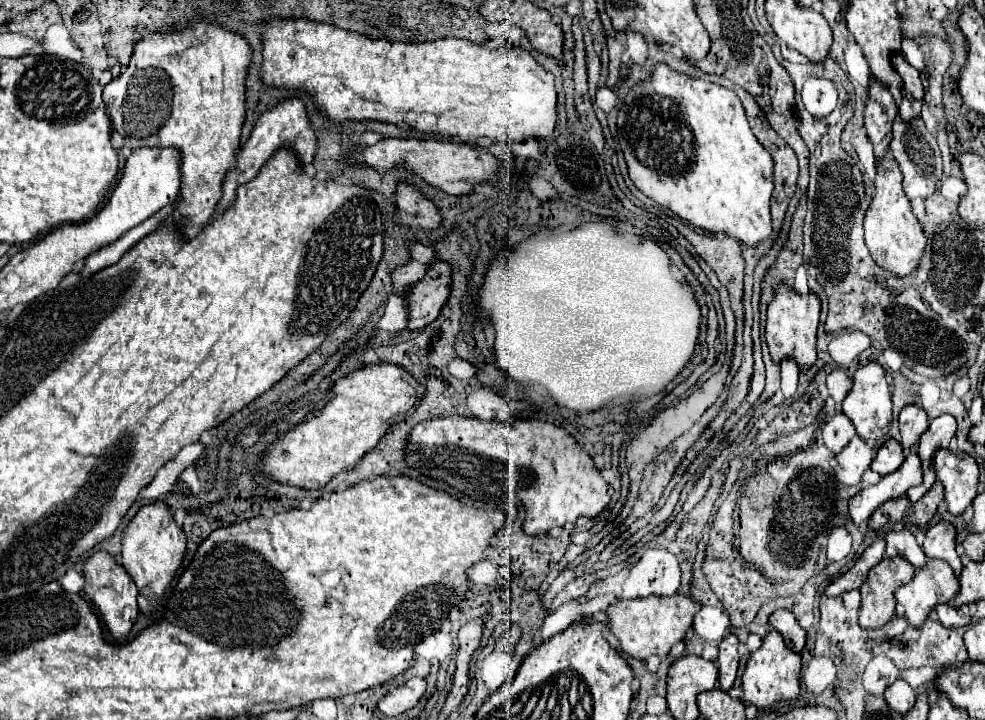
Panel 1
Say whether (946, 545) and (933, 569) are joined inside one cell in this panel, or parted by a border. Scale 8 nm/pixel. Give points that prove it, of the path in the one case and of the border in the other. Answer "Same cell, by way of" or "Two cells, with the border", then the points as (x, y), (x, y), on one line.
Two cells, with the border (929, 559), (933, 558), (945, 560), (952, 567), (954, 574), (957, 577), (959, 577)

